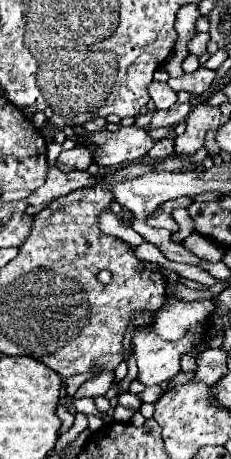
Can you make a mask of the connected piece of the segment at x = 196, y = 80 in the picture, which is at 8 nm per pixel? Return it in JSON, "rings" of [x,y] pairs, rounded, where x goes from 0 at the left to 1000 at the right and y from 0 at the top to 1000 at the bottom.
{"rings":[[[861,146],[844,159],[827,163],[792,163],[775,172],[732,172],[732,190],[749,198],[818,198],[827,207],[870,207],[887,203],[931,176],[931,155],[896,150],[896,146]]]}

